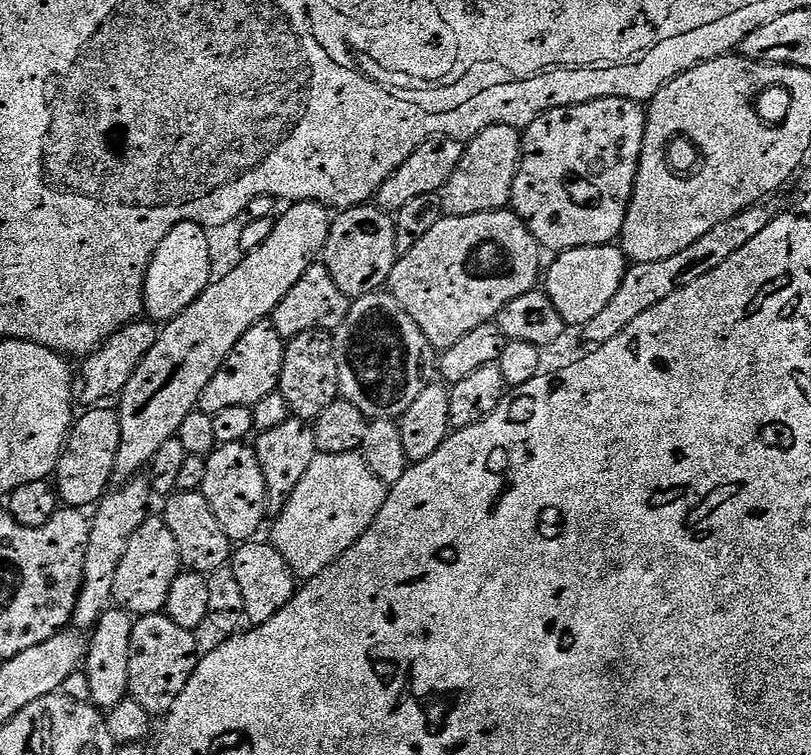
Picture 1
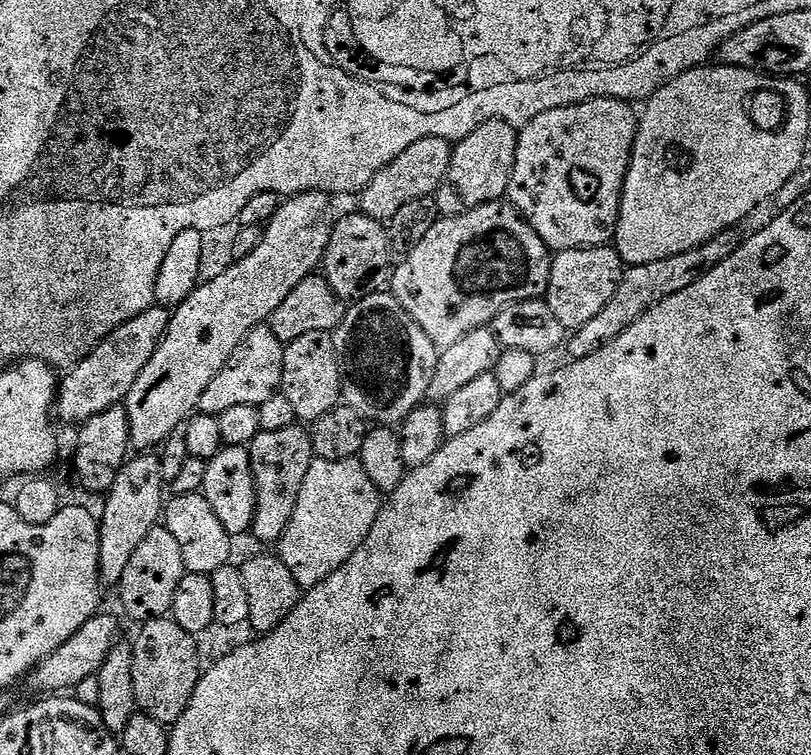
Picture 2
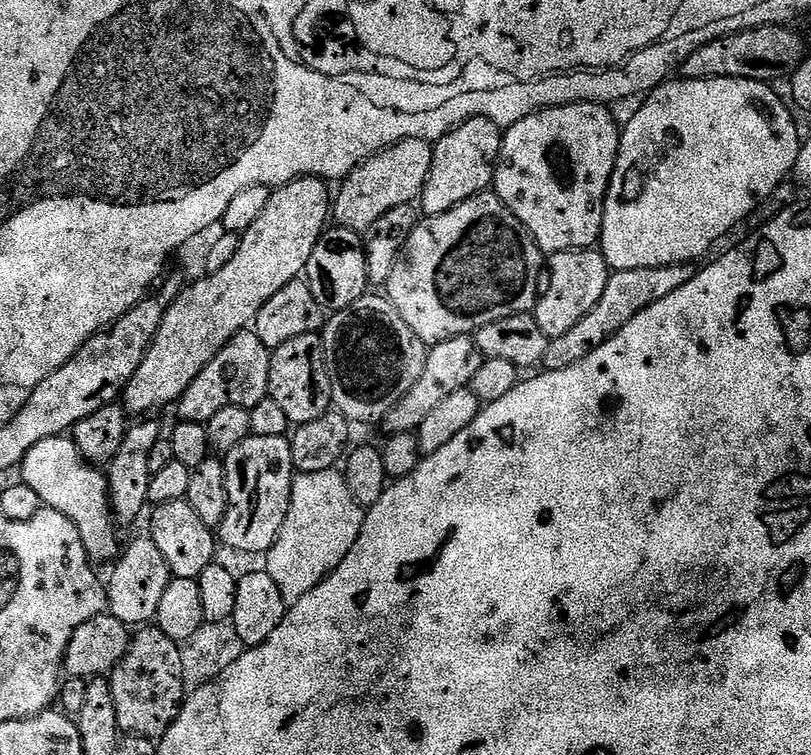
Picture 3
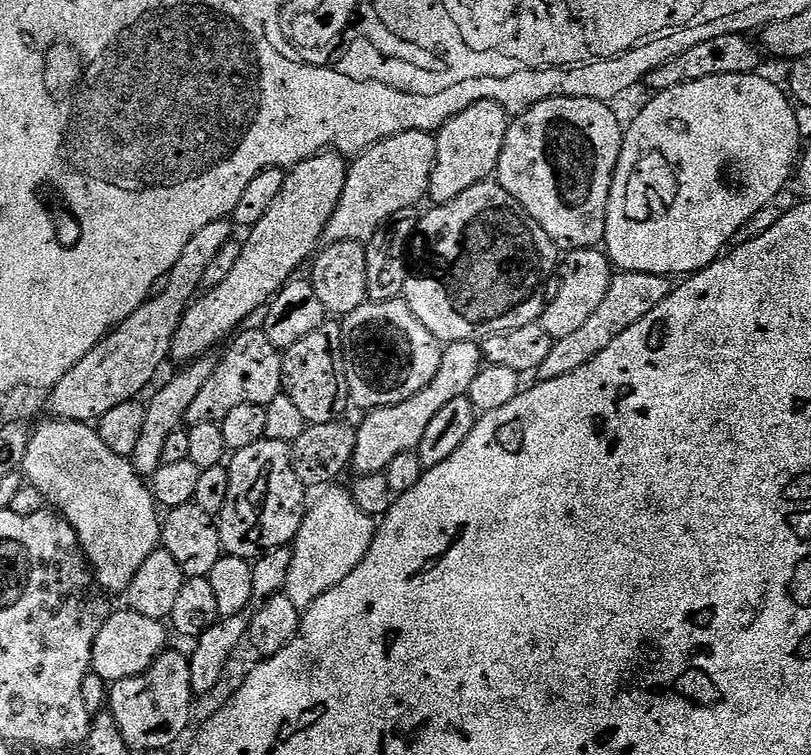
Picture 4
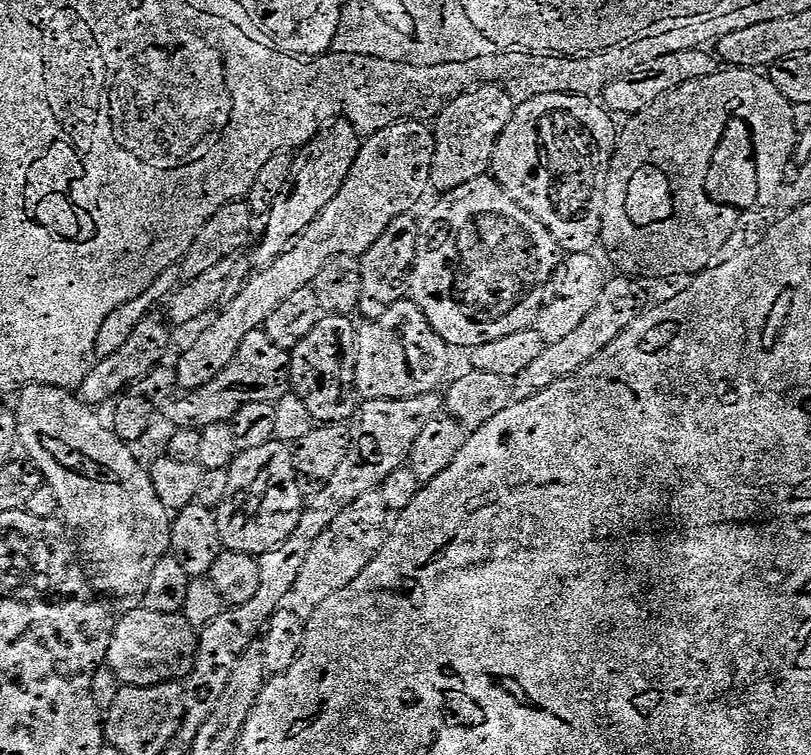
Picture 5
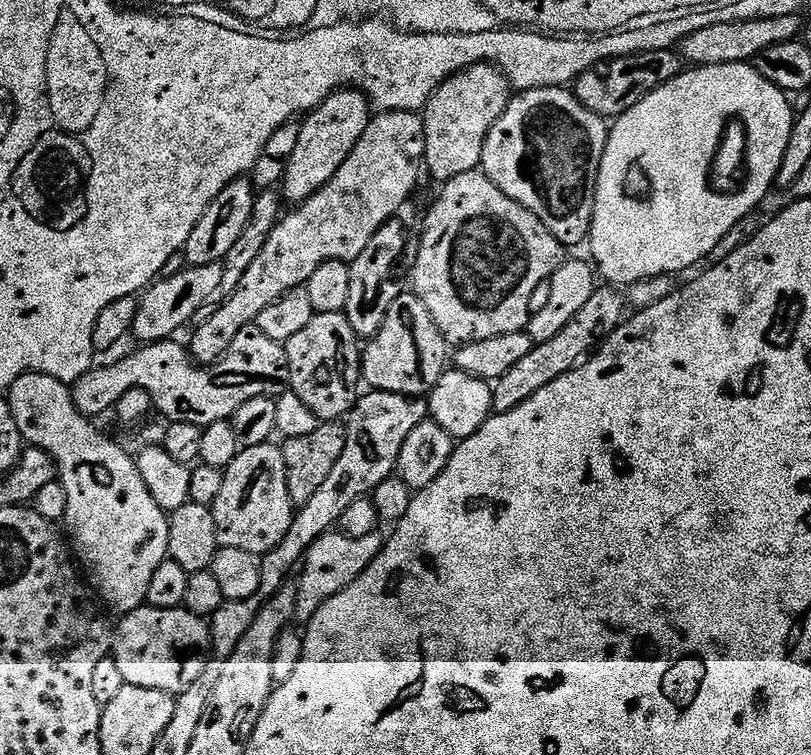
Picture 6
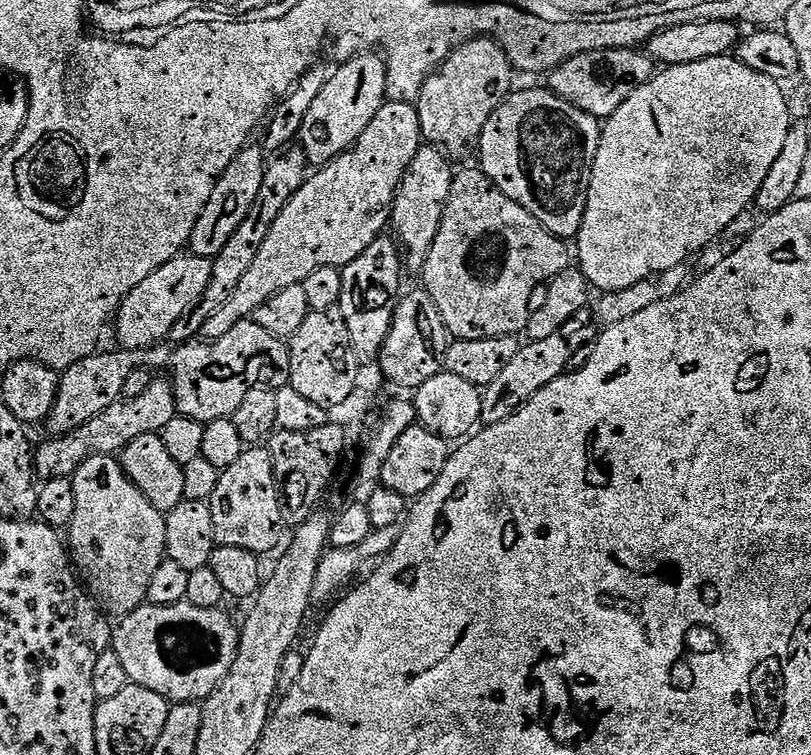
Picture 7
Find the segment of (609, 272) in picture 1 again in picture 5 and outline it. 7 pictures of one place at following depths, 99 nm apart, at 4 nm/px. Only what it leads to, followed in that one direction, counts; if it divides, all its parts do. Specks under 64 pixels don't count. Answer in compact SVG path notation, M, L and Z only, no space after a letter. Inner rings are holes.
M570 252L557 264L556 273L552 275L552 283L546 289L544 306L540 309L534 325L545 344L553 344L567 338L598 303L604 289L606 273L594 257L592 252Z

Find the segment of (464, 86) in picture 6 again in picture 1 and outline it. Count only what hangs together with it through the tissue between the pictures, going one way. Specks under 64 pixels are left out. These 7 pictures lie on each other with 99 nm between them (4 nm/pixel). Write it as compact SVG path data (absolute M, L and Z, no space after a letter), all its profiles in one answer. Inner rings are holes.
M492 123L471 137L454 174L440 192L441 211L447 216L465 216L478 212L503 211L512 199L513 178L523 151L523 135L519 129Z

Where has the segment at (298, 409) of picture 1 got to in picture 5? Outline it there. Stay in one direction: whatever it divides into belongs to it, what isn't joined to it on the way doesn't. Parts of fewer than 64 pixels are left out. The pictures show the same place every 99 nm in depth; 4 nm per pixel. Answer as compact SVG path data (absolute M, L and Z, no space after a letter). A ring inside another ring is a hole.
M321 315L320 321L290 352L290 388L320 424L351 421L358 407L356 394L356 334L352 316Z

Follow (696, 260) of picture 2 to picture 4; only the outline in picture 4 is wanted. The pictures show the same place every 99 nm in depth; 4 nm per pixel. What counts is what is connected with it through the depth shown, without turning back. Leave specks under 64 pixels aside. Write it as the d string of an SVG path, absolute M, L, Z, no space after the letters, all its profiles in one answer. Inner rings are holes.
M617 271L610 282L610 290L606 290L606 298L602 298L602 306L598 306L598 310L594 310L587 322L579 330L574 330L574 334L566 334L566 338L553 343L550 354L543 359L538 371L539 379L553 380L562 378L562 374L574 374L578 366L586 366L586 362L598 358L598 354L602 354L602 350L606 350L606 346L610 346L618 334L630 330L634 322L646 318L646 314L650 314L658 302L668 297L669 291L669 277Z

